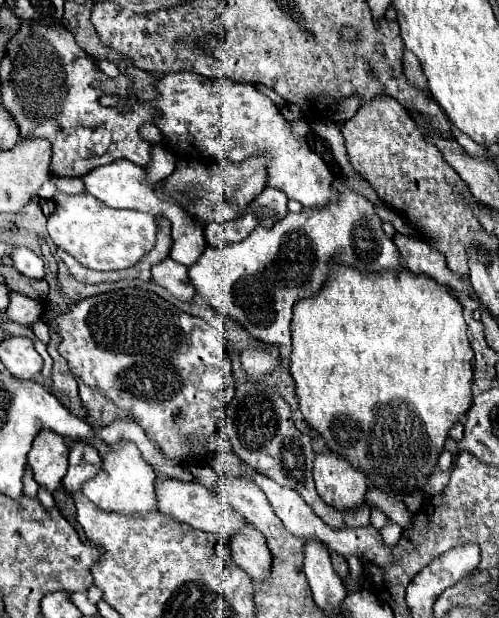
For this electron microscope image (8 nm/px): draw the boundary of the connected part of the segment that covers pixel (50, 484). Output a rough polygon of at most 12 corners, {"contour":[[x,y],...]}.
{"contour":[[42,431],[28,467],[42,489],[60,489],[68,469],[64,437]]}

